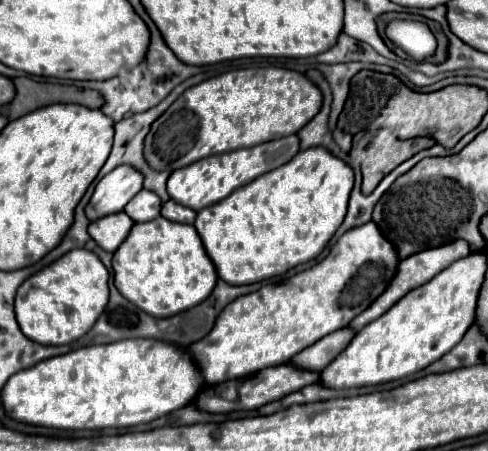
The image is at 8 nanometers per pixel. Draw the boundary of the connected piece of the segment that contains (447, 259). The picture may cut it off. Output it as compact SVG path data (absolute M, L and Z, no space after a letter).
M454 240L454 242L450 242L450 244L442 244L442 246L438 246L438 248L428 248L428 250L422 250L422 252L418 252L418 254L414 254L414 256L404 258L404 260L400 262L400 266L398 266L398 274L396 274L394 280L390 282L390 288L386 288L386 292L384 292L370 308L366 308L362 314L358 314L358 316L350 322L350 328L362 330L366 324L370 324L372 320L380 318L394 302L398 302L398 300L400 300L402 296L406 296L410 290L426 284L426 282L432 280L438 272L442 272L442 270L448 268L452 262L456 262L456 260L468 256L468 254L470 254L470 244L468 244L466 240Z

